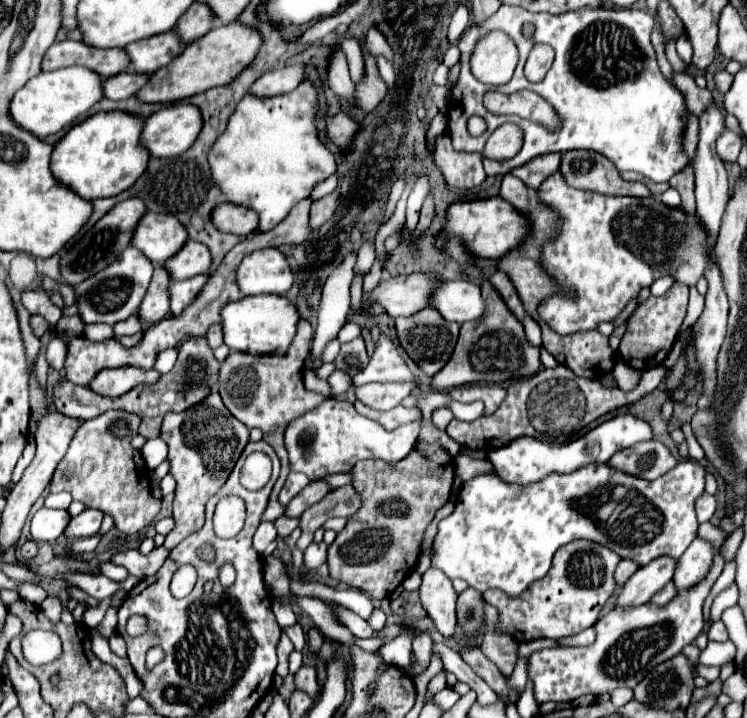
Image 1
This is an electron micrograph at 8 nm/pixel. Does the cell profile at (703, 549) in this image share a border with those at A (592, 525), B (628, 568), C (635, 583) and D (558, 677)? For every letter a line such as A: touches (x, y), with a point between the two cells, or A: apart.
A: touches (686, 548)
B: apart
C: touches (674, 569)
D: touches (703, 577)

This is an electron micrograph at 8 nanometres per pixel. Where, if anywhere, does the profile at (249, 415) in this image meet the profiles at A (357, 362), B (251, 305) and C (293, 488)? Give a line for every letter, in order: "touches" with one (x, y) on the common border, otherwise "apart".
A: apart
B: touches (271, 353)
C: touches (280, 490)

